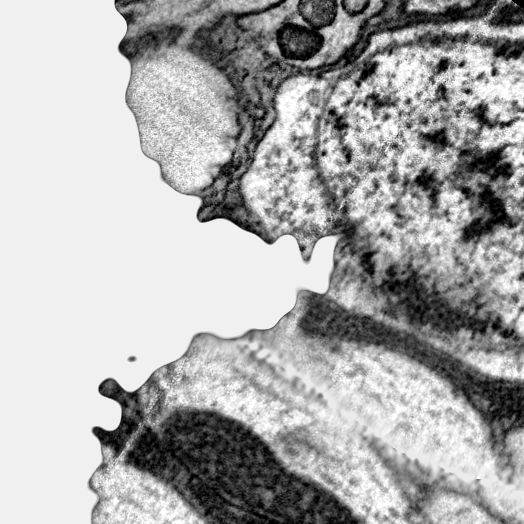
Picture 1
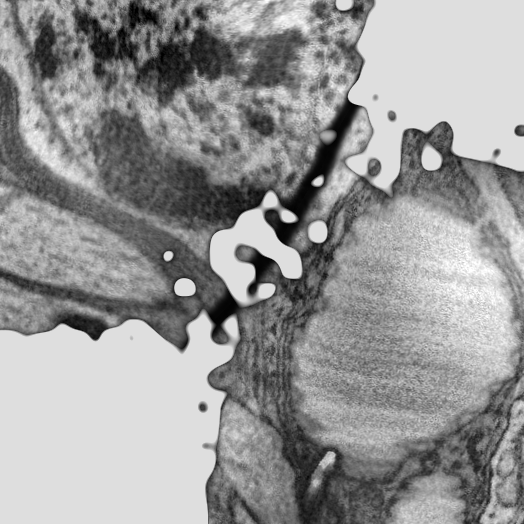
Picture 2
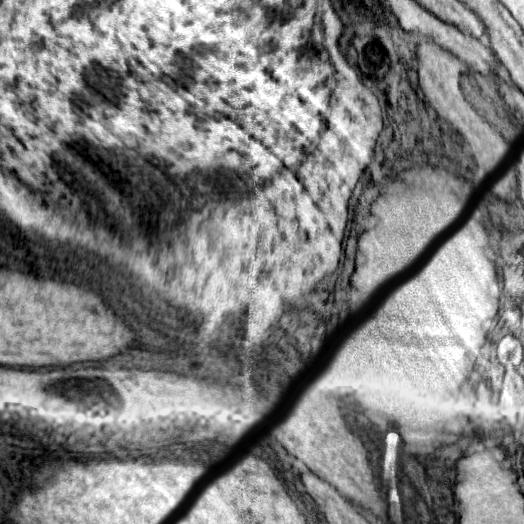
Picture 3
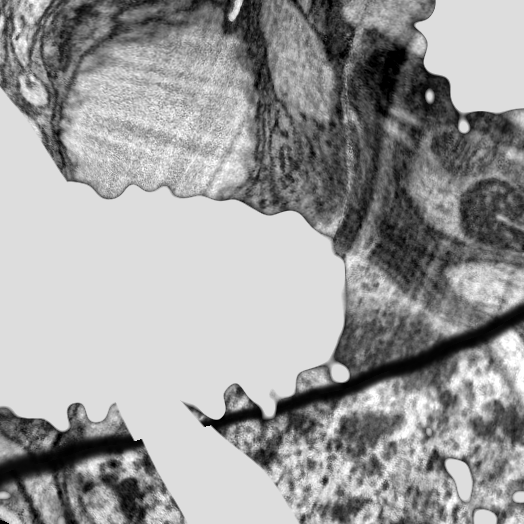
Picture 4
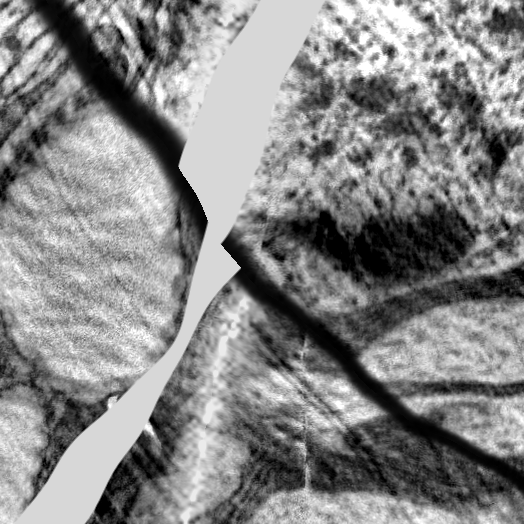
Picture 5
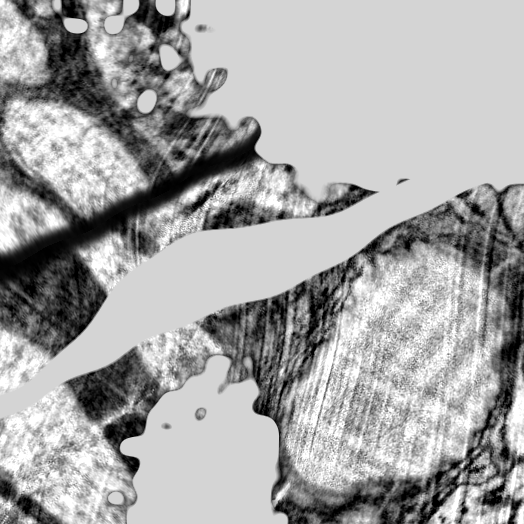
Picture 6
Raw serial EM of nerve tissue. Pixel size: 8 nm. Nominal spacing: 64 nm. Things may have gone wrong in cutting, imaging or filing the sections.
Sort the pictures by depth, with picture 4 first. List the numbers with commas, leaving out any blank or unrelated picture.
4, 3, 2, 5, 1, 6

